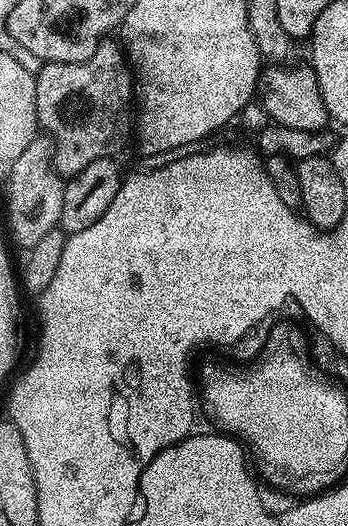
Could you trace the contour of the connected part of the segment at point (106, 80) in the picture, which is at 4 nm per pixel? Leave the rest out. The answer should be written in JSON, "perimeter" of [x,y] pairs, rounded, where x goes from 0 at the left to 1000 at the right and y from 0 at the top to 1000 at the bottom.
{"perimeter":[[[339,82],[273,91],[273,99],[236,118],[126,120],[121,133],[103,141],[103,152],[106,236],[152,276],[152,319],[167,331],[207,335],[239,327],[239,319],[250,319],[250,312],[273,312],[273,304],[325,300],[333,285],[356,281],[368,262],[374,268],[388,240],[382,143],[365,105]]]}

